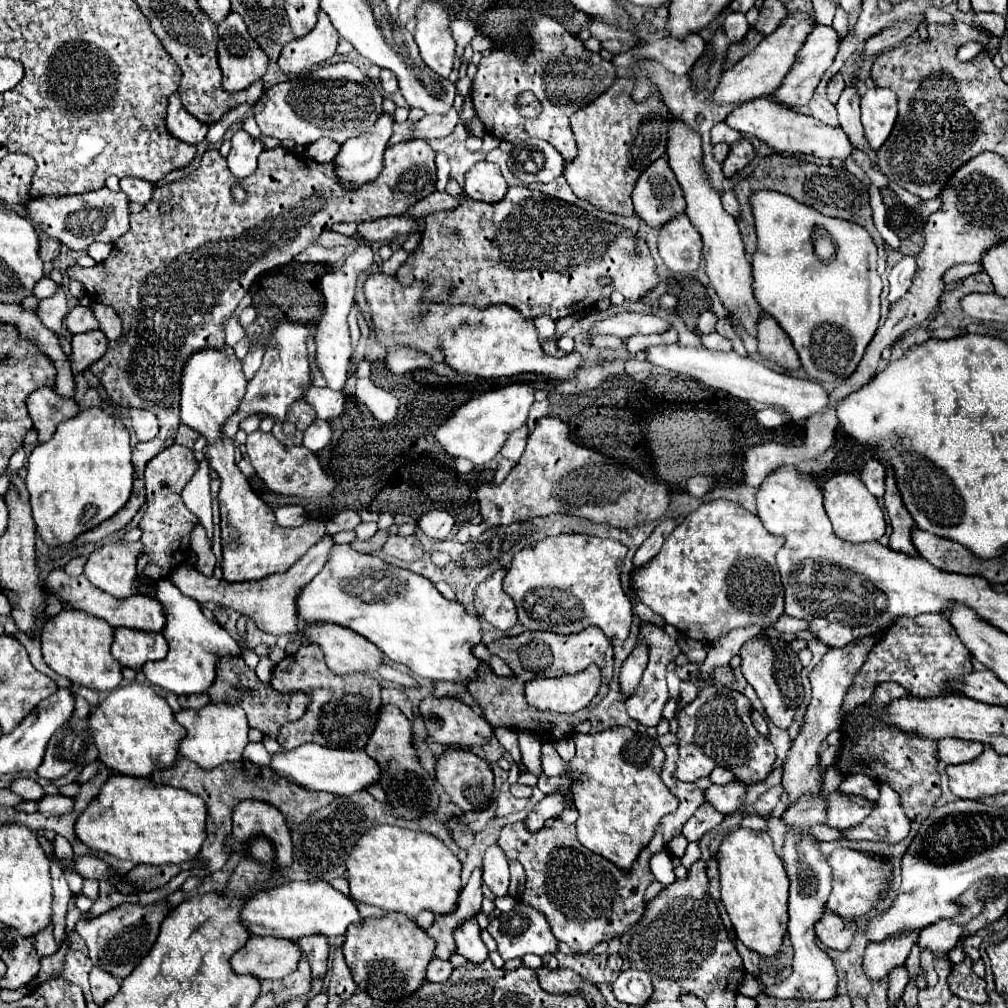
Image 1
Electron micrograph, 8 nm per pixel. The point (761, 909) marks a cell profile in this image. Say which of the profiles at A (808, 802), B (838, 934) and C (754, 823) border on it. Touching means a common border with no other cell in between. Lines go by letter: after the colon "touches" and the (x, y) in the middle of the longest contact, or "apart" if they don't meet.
A: touches (788, 893)
B: apart
C: touches (754, 829)

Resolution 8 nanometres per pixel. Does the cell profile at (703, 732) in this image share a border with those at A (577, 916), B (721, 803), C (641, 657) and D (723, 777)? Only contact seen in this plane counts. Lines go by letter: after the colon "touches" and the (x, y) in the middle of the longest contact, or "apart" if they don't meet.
A: touches (675, 764)
B: touches (741, 781)
C: apart
D: touches (725, 769)

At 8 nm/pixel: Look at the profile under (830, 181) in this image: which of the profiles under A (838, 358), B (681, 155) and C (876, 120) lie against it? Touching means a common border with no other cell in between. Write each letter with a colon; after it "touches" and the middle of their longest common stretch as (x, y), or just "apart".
A: touches (817, 211)
B: touches (741, 238)
C: apart

